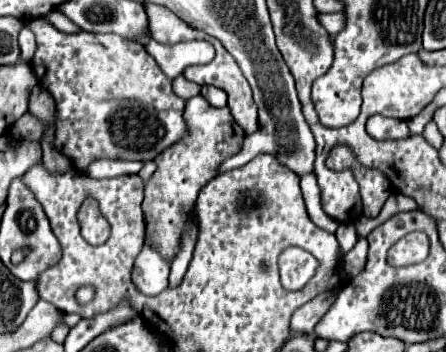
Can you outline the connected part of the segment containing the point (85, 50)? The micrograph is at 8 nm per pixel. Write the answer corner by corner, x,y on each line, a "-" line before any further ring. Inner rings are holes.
33,19
31,21
31,29
35,31
35,37
37,37
37,53
35,57
31,59
31,67
37,75
37,79
51,91
51,95
55,97
55,103
57,103
57,131
55,131
55,143
57,143
57,149
67,155
73,165
77,169
81,169
85,173
85,163
87,161
93,161
93,159
99,159
99,157
109,157
109,159
127,159
127,161
151,161
155,159
161,151
165,151
167,147
175,145
179,139
183,139
189,129
187,129
187,123
183,119
183,109
185,109
185,101
173,93
173,79
169,79
159,67
157,67
157,61
147,55
145,47
137,41
129,41
129,39
121,39
119,35
113,35
113,33
87,33
87,31
81,31
81,33
61,33
57,31
53,25
49,25
47,21
43,19

